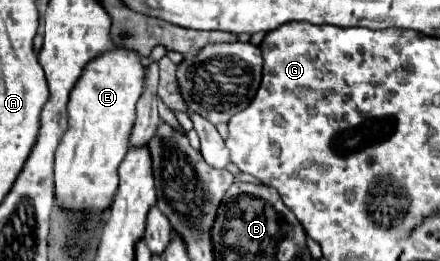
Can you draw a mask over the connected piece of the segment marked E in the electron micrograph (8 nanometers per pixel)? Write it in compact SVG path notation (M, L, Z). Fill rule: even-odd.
M113 46L99 58L93 58L81 78L77 80L75 88L71 90L69 98L69 128L61 138L55 154L55 196L57 202L73 212L87 212L87 214L101 214L111 206L115 196L119 178L117 168L123 162L129 150L129 134L135 124L135 104L143 94L145 86L145 68L141 64L141 54L133 54L133 50L121 50L121 46Z

